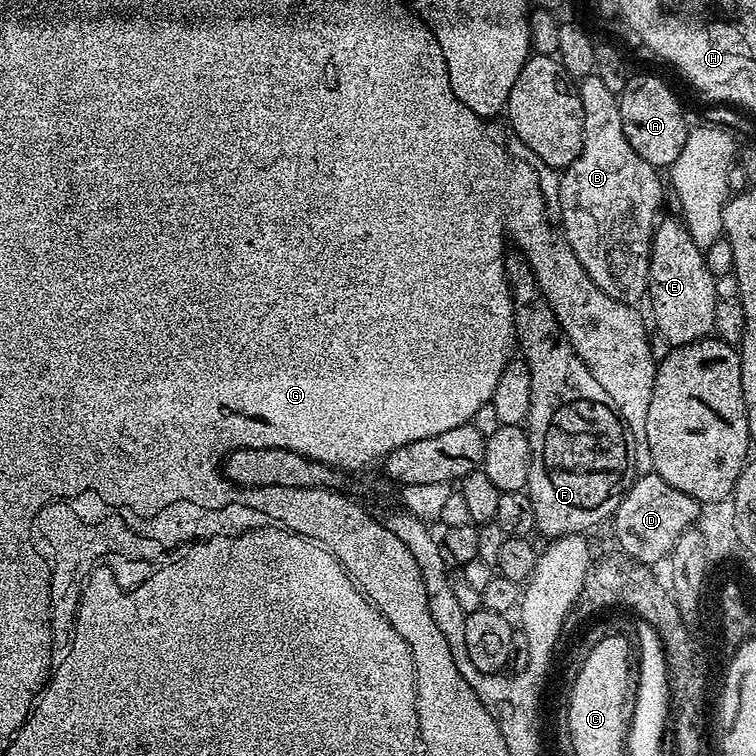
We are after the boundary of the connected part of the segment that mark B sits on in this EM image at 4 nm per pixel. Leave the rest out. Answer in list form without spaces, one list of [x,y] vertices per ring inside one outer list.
[[[595,74],[583,77],[579,81],[578,91],[584,111],[582,154],[578,154],[578,158],[574,158],[574,162],[559,173],[560,220],[564,223],[562,235],[598,290],[620,304],[636,306],[648,294],[648,259],[652,253],[652,235],[656,233],[662,216],[660,207],[664,204],[664,188],[656,177],[659,176],[657,169],[640,157],[626,138],[617,93],[610,91],[602,83],[602,78]]]

